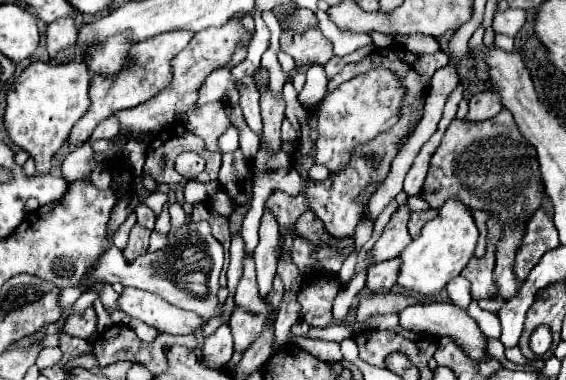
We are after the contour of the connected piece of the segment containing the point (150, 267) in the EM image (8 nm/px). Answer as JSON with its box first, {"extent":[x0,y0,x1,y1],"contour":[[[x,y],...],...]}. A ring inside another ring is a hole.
{"extent":[87,222,223,324],"contour":[[[187,222],[169,240],[169,248],[163,248],[153,254],[145,252],[133,262],[127,262],[123,258],[123,252],[111,246],[111,250],[107,250],[99,258],[97,266],[89,270],[87,282],[95,282],[95,280],[107,280],[111,284],[121,282],[123,286],[133,286],[133,288],[153,292],[177,308],[195,312],[203,320],[203,324],[207,324],[211,318],[221,316],[221,302],[217,300],[221,268],[223,268],[223,246],[211,236],[209,224],[207,222]],[[159,260],[163,260],[165,264],[161,266]]]}

